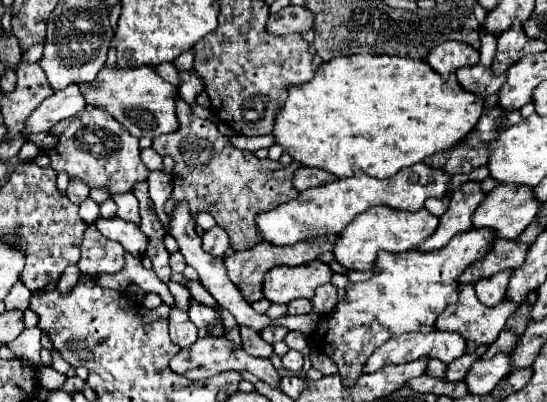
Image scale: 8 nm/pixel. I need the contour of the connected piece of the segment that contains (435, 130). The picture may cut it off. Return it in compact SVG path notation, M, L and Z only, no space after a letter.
M349 55L349 57L333 57L327 63L321 63L317 67L317 73L313 75L313 79L305 85L293 85L287 89L287 99L281 105L281 111L275 117L275 127L273 127L273 137L275 143L281 145L285 149L285 153L289 153L293 157L293 161L301 163L303 167L319 167L323 171L333 173L335 177L353 177L355 169L365 171L371 177L377 179L389 179L393 177L399 169L403 167L411 167L419 161L423 161L425 157L445 151L453 145L457 145L463 137L467 137L467 133L473 129L473 125L477 125L479 117L483 111L483 99L479 95L473 95L465 89L459 87L457 83L456 73L453 72L447 81L443 81L425 61L419 59L407 59L407 57L389 57L389 55Z

